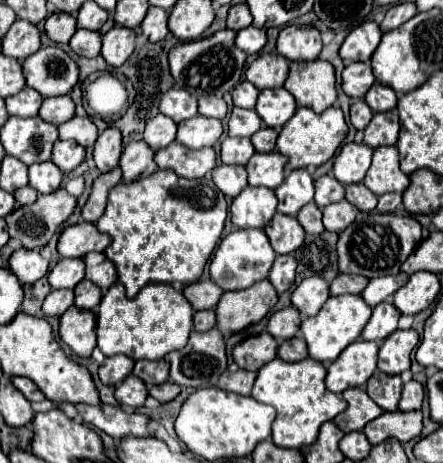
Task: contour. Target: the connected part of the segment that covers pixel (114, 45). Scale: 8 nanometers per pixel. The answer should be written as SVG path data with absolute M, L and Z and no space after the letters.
M114 26L108 34L102 36L104 60L114 68L122 66L122 62L126 62L126 58L130 58L132 50L134 50L134 38L136 38L134 30Z

